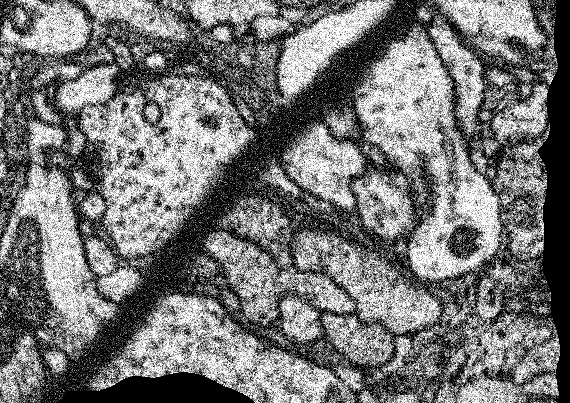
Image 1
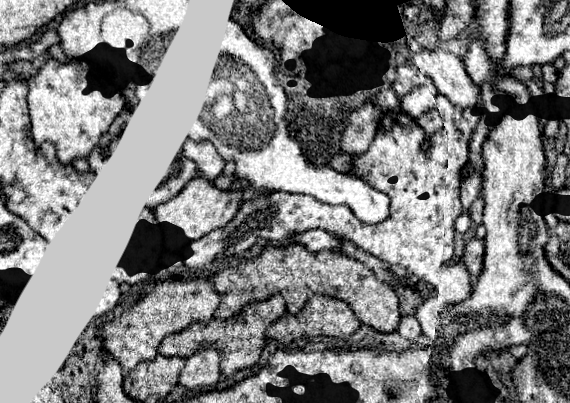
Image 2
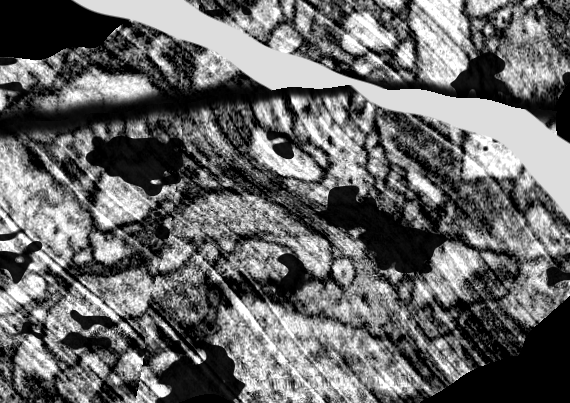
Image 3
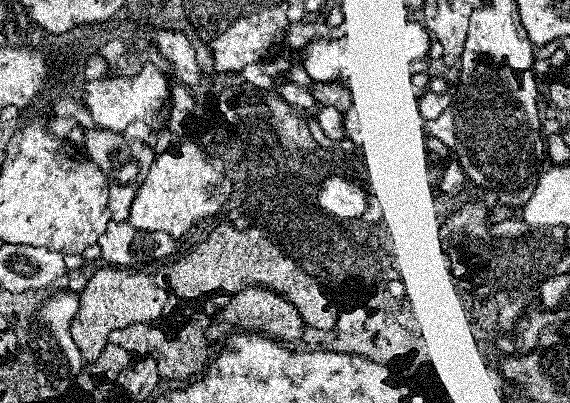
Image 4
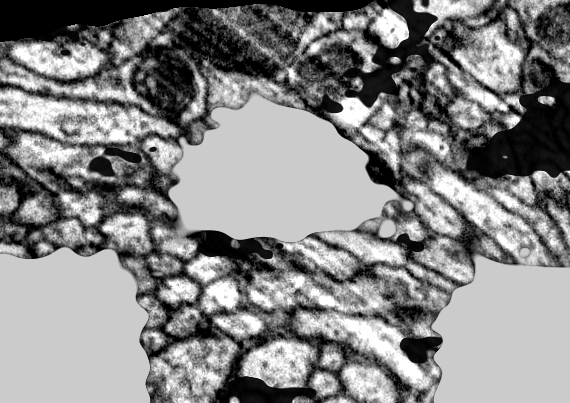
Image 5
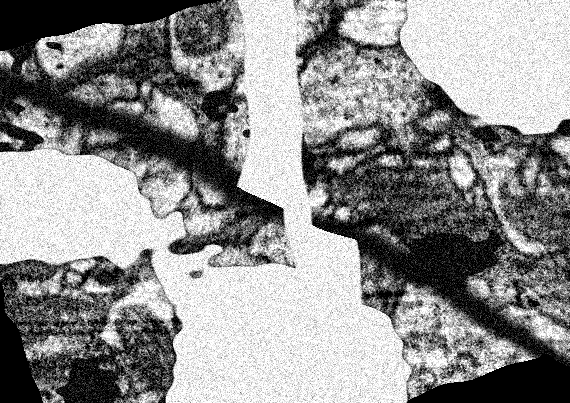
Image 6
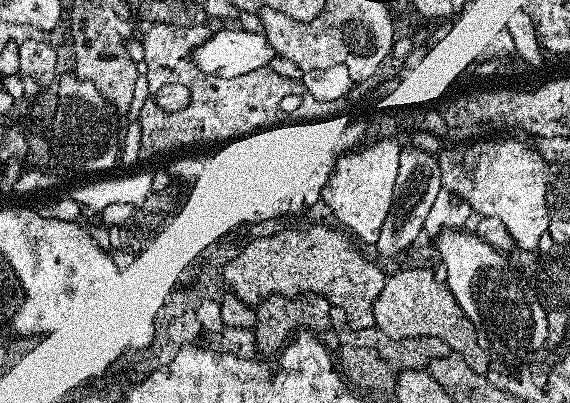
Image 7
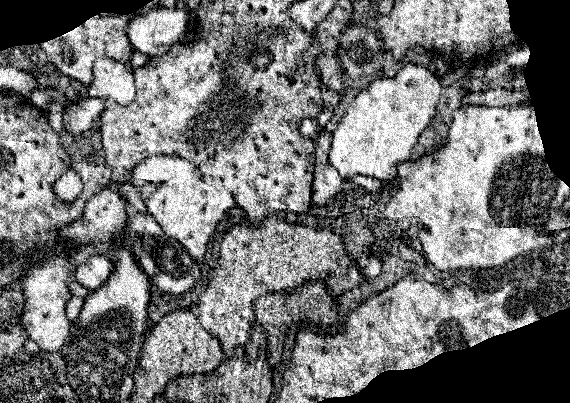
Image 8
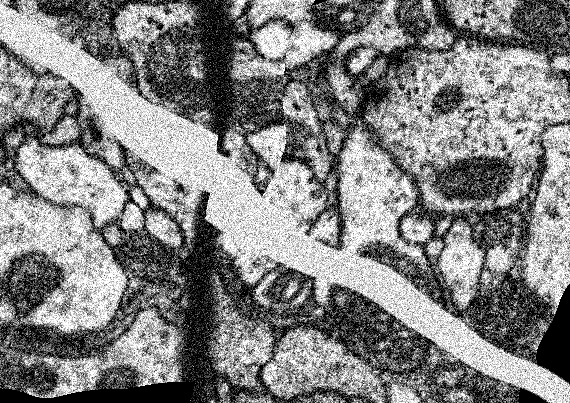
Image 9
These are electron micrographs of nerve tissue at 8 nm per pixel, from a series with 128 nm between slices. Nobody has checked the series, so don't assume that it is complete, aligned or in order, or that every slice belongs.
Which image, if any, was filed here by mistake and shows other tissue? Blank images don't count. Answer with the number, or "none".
5

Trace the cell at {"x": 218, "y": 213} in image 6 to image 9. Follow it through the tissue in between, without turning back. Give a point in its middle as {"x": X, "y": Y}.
{"x": 415, "y": 228}

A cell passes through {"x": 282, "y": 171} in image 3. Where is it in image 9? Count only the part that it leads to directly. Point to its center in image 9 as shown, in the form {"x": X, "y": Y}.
{"x": 61, "y": 176}

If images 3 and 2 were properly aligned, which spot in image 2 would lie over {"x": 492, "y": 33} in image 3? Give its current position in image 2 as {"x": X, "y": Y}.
{"x": 551, "y": 74}

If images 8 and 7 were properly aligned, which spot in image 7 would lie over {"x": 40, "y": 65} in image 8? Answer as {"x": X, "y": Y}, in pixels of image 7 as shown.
{"x": 394, "y": 45}

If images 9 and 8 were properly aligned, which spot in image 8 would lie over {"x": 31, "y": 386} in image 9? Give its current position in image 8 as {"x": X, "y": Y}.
{"x": 527, "y": 308}

